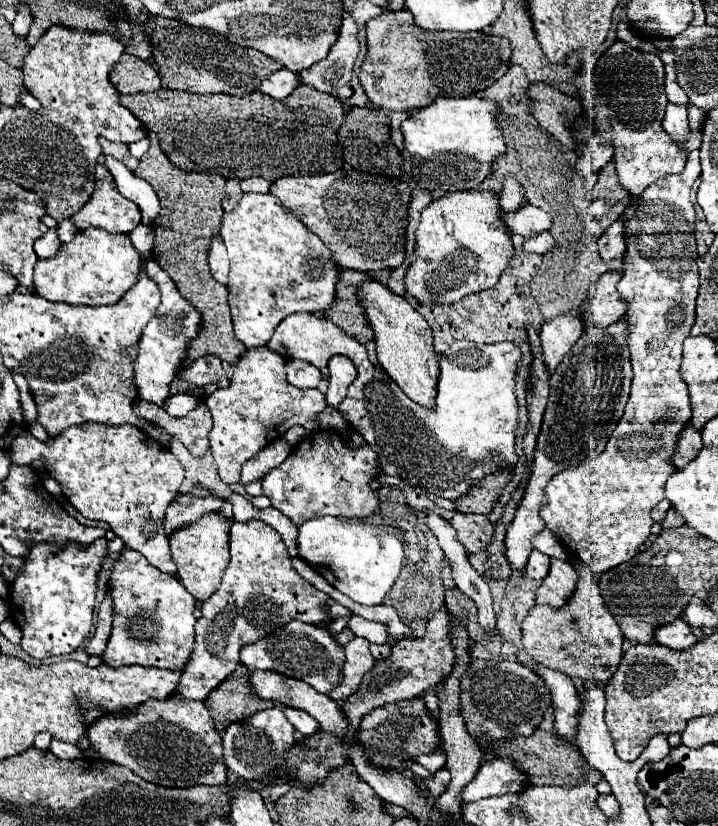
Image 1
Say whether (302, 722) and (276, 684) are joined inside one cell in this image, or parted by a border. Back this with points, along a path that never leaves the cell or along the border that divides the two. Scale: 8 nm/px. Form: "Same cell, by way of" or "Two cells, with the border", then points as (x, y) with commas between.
Two cells, with the border (278, 704), (288, 705), (290, 708), (302, 709), (302, 712), (309, 713), (311, 717), (314, 717), (314, 720), (318, 721), (320, 728)

